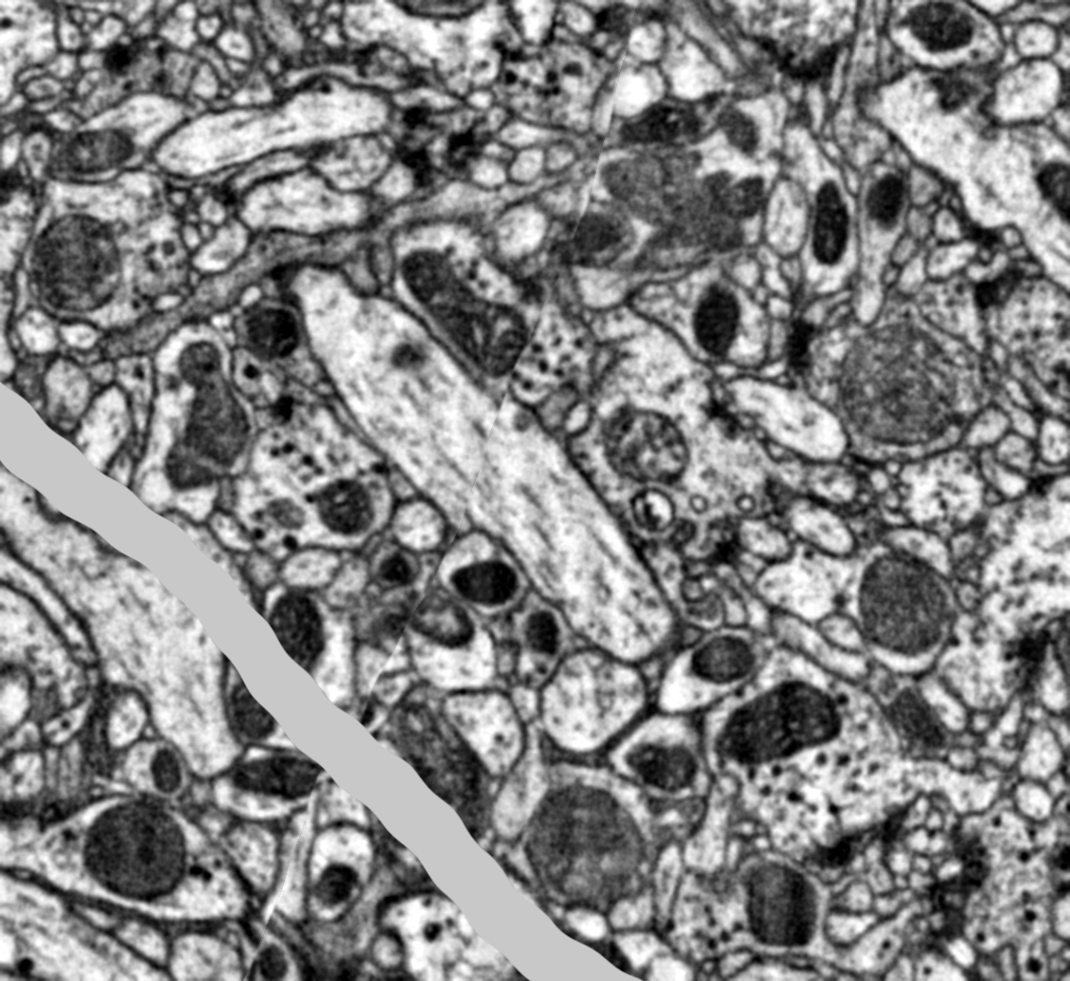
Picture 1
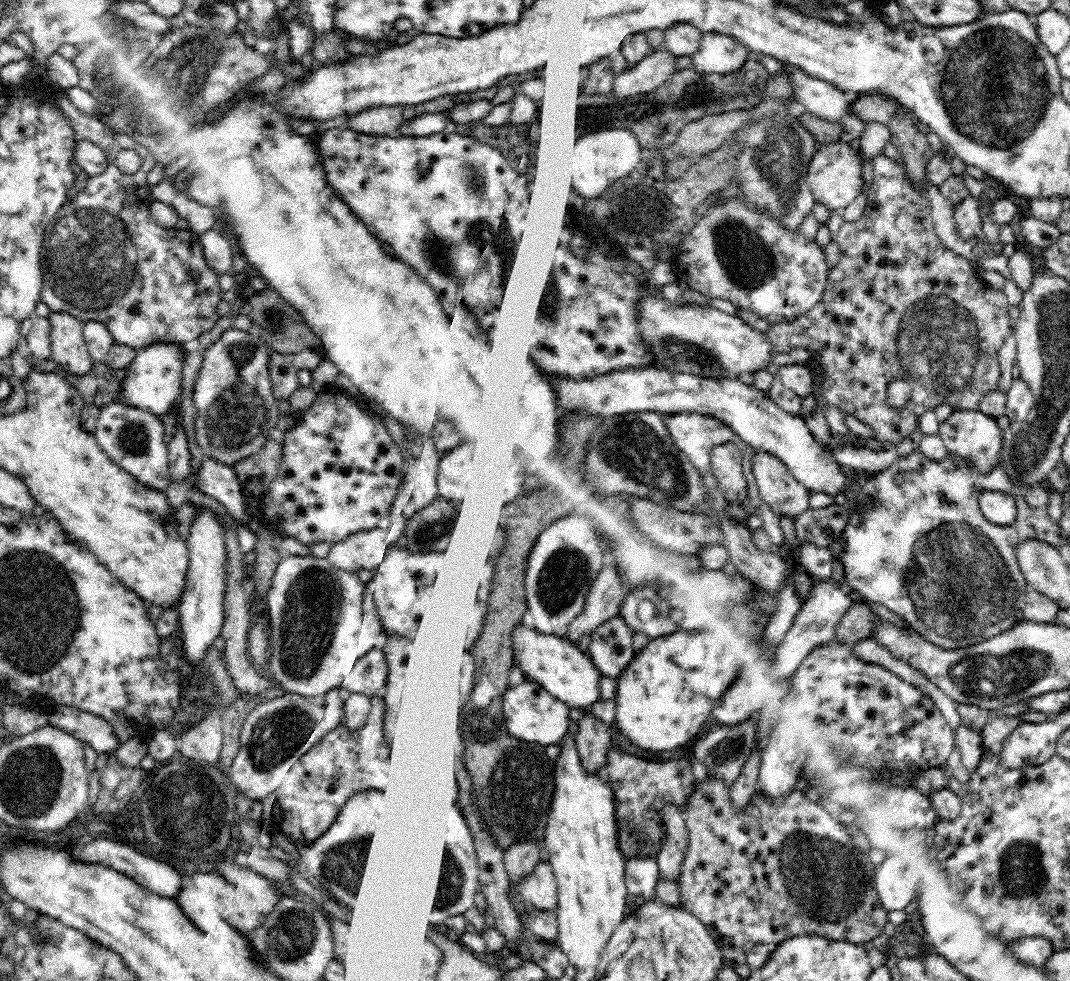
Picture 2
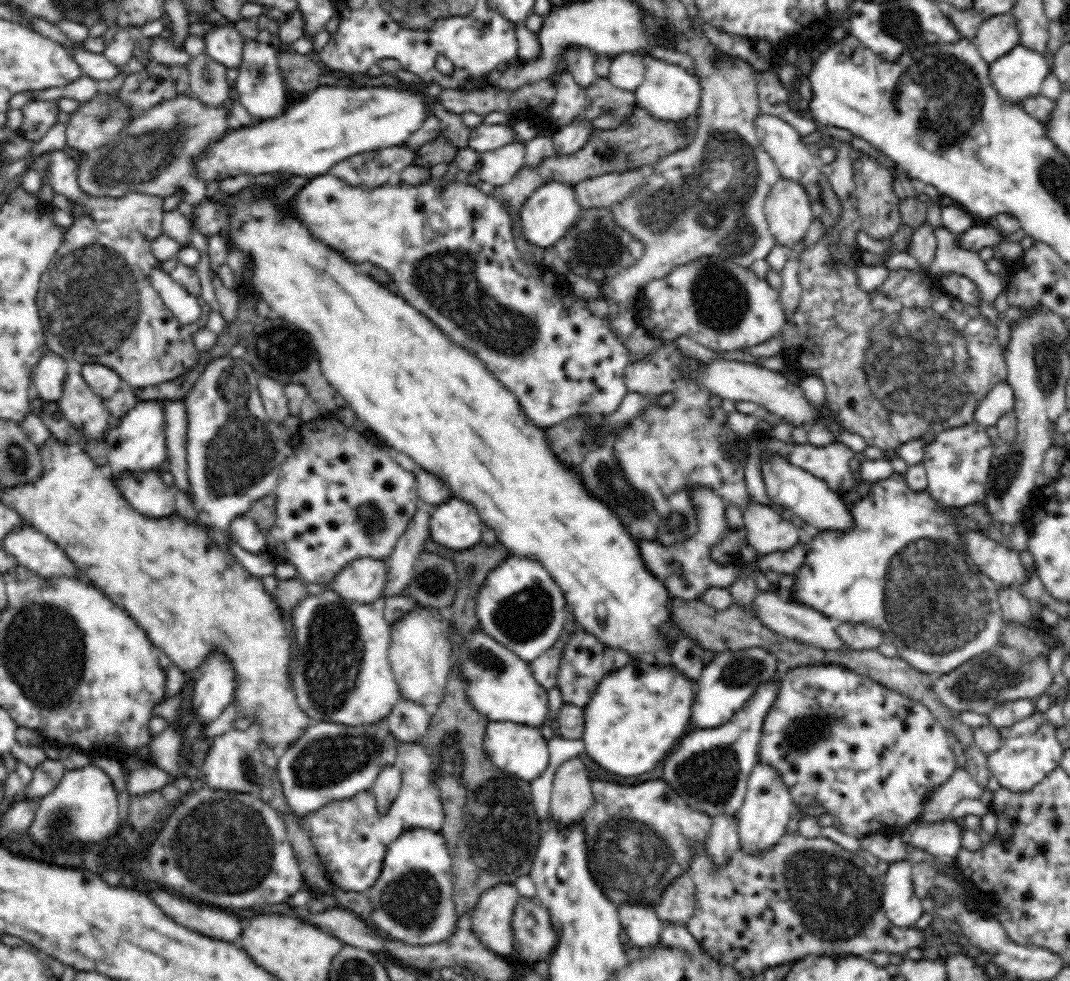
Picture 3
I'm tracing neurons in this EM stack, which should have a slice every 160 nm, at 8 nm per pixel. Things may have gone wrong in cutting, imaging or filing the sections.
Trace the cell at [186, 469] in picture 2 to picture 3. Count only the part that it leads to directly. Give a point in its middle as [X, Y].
[175, 413]

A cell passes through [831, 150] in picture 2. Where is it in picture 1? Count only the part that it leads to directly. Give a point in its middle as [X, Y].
[787, 217]

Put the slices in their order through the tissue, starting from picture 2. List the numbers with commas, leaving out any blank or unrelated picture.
2, 3, 1

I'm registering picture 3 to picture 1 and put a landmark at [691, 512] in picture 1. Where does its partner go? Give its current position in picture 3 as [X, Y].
[716, 522]

